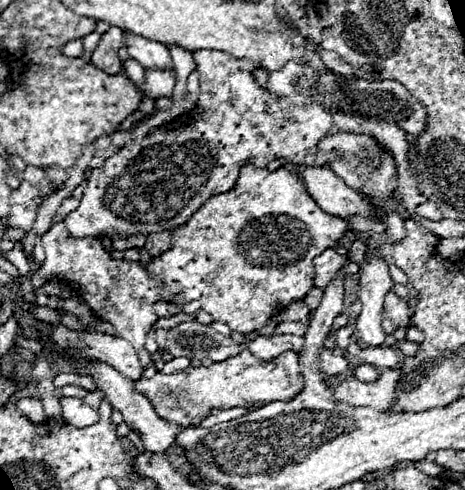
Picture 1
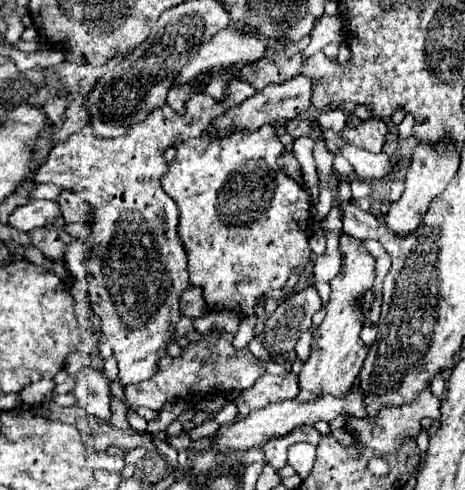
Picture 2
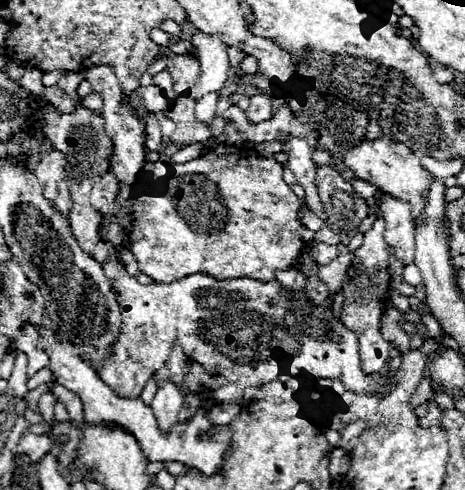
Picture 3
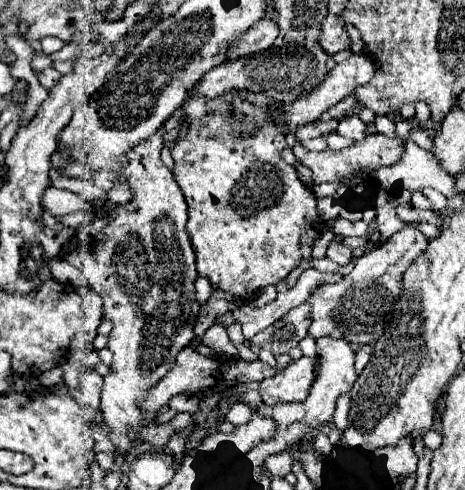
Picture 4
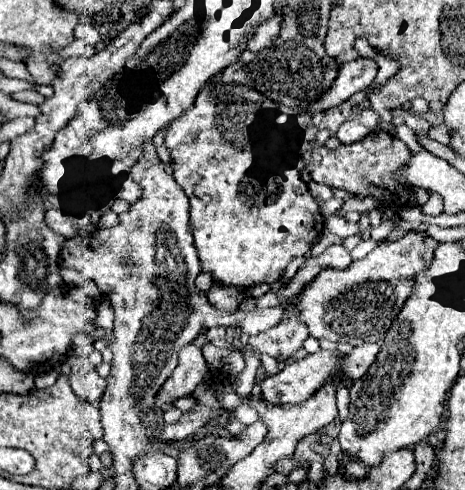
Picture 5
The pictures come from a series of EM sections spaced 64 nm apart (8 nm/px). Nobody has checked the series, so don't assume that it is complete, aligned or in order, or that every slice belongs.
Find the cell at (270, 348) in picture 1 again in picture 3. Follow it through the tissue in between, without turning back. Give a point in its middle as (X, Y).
(300, 160)

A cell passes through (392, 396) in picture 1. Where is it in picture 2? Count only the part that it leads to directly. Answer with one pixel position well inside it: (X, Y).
(433, 165)

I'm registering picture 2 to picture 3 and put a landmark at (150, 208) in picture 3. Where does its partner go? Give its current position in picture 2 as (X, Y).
(232, 143)

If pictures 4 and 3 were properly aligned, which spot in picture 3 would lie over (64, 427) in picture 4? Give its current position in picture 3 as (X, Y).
(385, 441)

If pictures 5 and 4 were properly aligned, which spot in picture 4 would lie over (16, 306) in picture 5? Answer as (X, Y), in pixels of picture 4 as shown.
(16, 306)

